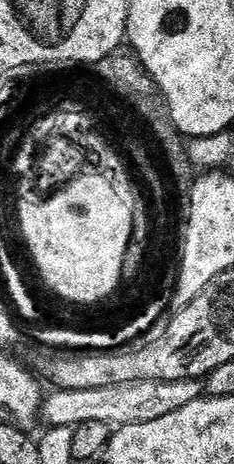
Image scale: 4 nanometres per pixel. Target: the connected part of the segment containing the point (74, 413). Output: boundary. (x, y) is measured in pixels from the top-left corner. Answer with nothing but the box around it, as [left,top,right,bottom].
[43,381,204,429]

